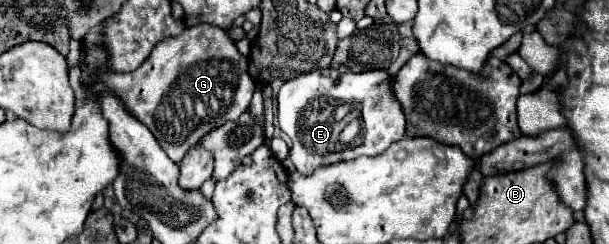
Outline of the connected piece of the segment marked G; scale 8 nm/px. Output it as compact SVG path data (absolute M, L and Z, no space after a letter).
M197 24L191 28L185 28L179 36L161 40L157 48L149 54L149 60L141 64L141 68L133 72L109 72L109 76L103 78L103 84L111 88L127 106L127 110L145 124L161 148L175 160L181 162L189 148L193 148L205 134L219 128L221 124L229 120L237 120L241 112L247 110L253 96L253 80L247 72L247 58L241 56L235 48L235 44L229 40L227 32L213 26L213 24Z

